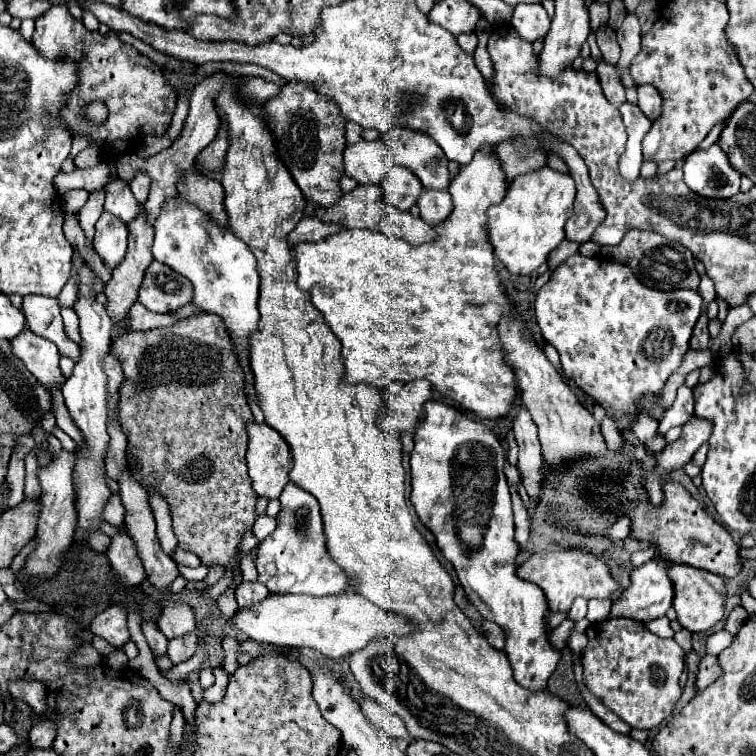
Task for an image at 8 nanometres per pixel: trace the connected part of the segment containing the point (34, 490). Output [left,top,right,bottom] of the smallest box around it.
[25,449,41,499]

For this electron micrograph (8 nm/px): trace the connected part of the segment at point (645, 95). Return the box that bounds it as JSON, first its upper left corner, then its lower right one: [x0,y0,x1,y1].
[637,85,663,119]

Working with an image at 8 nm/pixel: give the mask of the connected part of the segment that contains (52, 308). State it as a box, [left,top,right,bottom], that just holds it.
[23,295,81,363]

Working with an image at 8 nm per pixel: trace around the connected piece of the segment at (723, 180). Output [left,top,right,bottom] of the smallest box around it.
[685,143,741,199]

